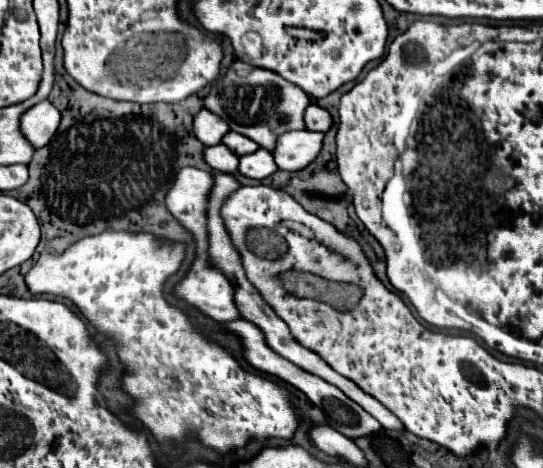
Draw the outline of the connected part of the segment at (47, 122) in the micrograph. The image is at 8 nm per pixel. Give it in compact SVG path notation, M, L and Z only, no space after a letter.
M41 101L21 115L19 129L33 149L41 149L55 135L59 121L61 121L61 113L49 101Z

